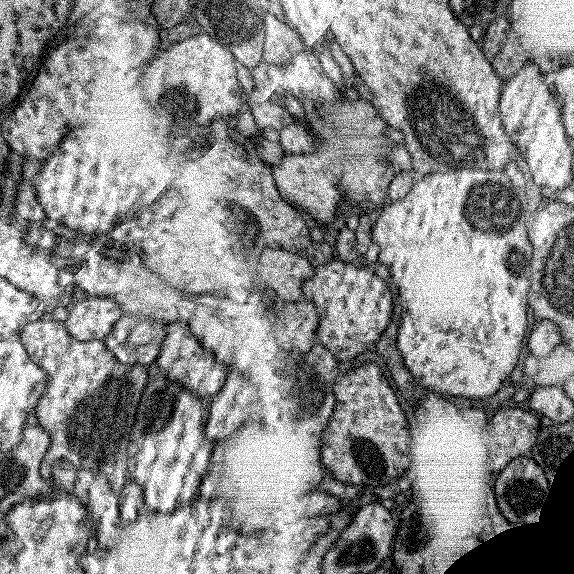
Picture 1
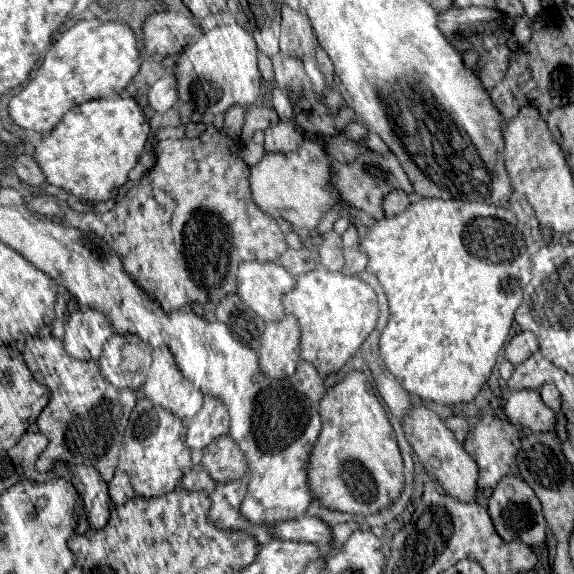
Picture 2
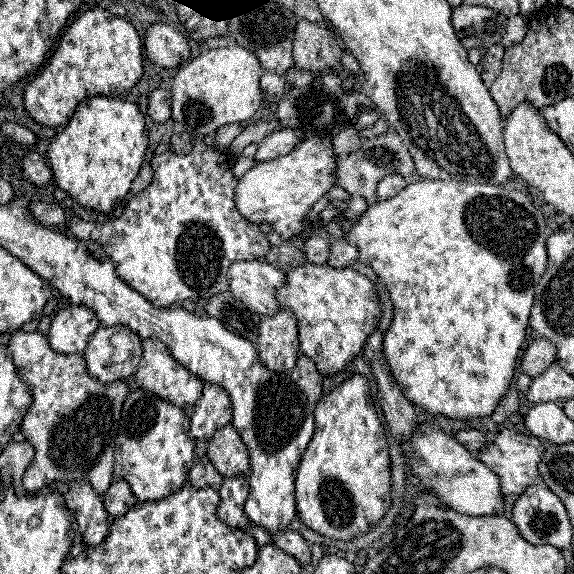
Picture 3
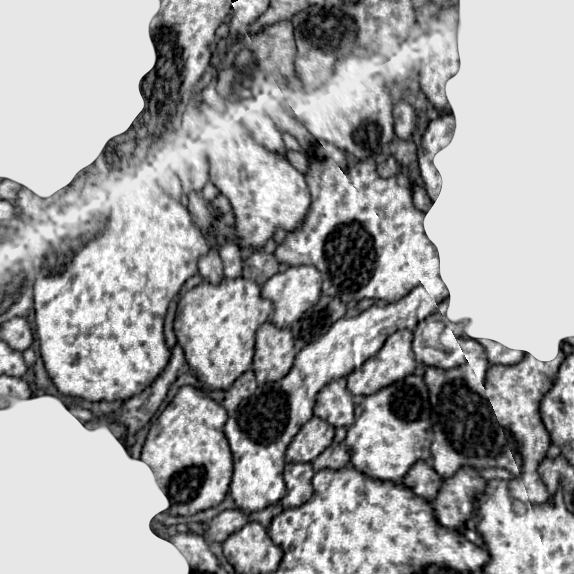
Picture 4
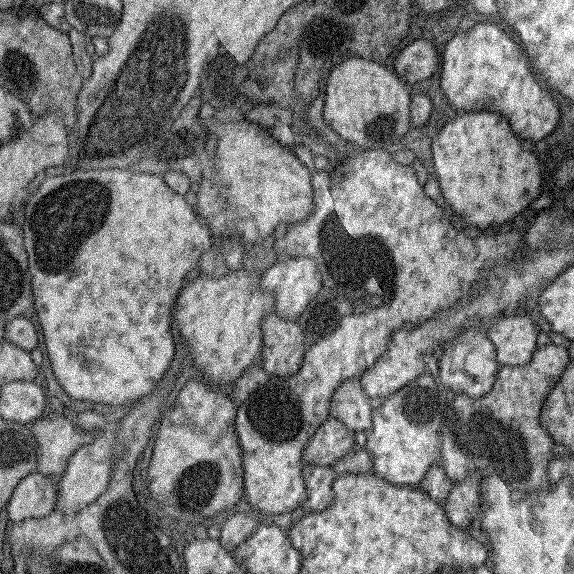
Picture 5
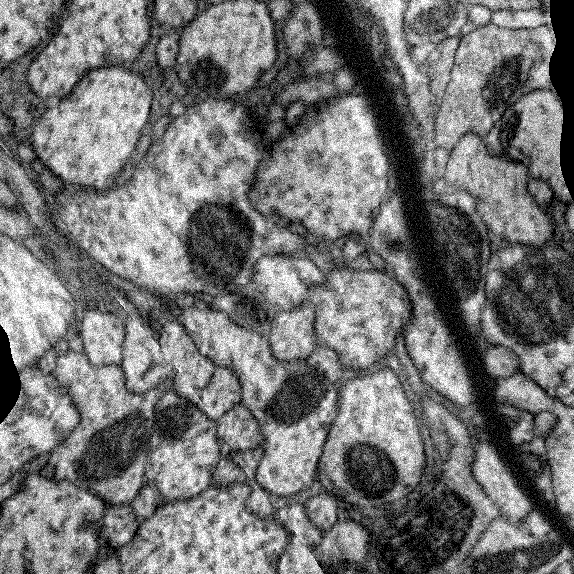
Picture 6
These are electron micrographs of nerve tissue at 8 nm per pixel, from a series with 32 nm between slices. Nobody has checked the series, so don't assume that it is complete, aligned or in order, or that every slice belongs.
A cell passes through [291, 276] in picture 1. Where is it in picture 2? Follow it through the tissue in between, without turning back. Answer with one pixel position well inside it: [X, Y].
[261, 285]

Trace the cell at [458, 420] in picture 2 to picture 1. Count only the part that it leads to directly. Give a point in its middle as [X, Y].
[476, 418]

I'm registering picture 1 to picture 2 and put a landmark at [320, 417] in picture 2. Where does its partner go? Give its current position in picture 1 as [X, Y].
[334, 399]

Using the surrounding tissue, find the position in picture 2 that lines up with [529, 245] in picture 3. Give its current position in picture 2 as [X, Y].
[517, 258]

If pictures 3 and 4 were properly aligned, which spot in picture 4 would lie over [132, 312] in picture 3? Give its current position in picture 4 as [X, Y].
[423, 304]

